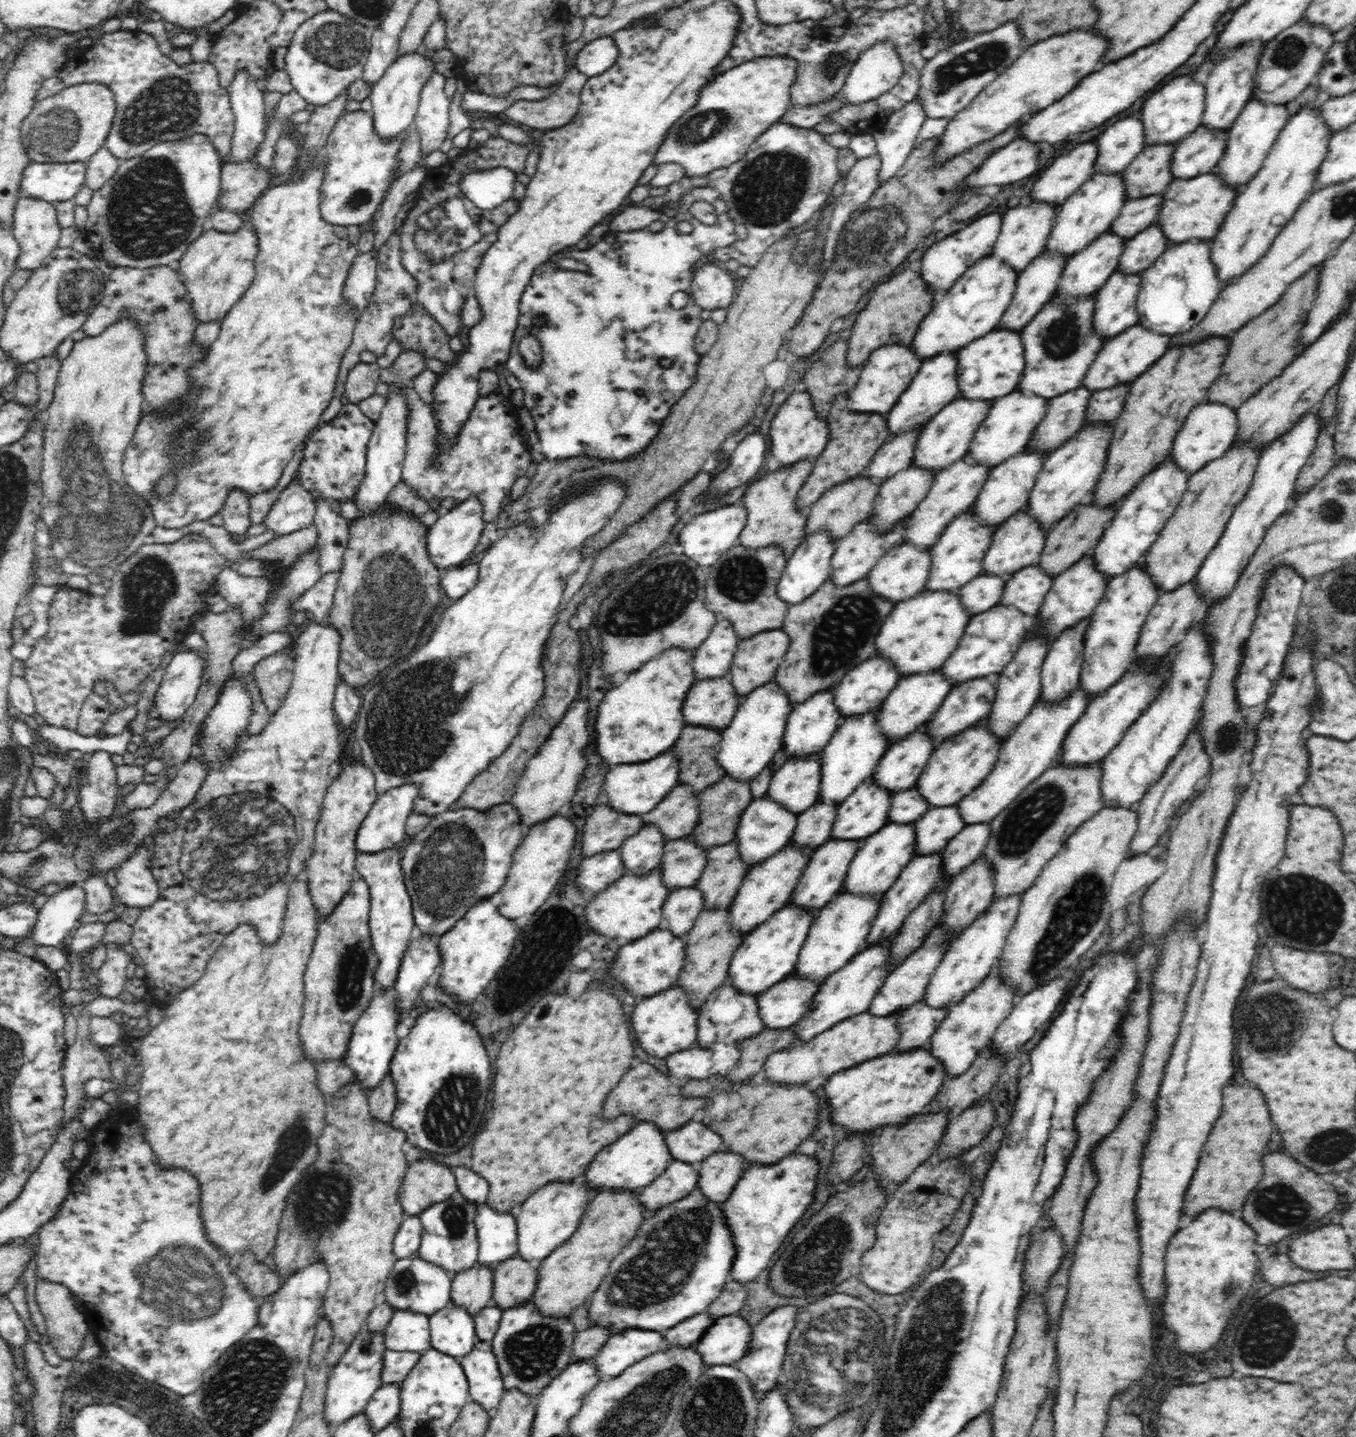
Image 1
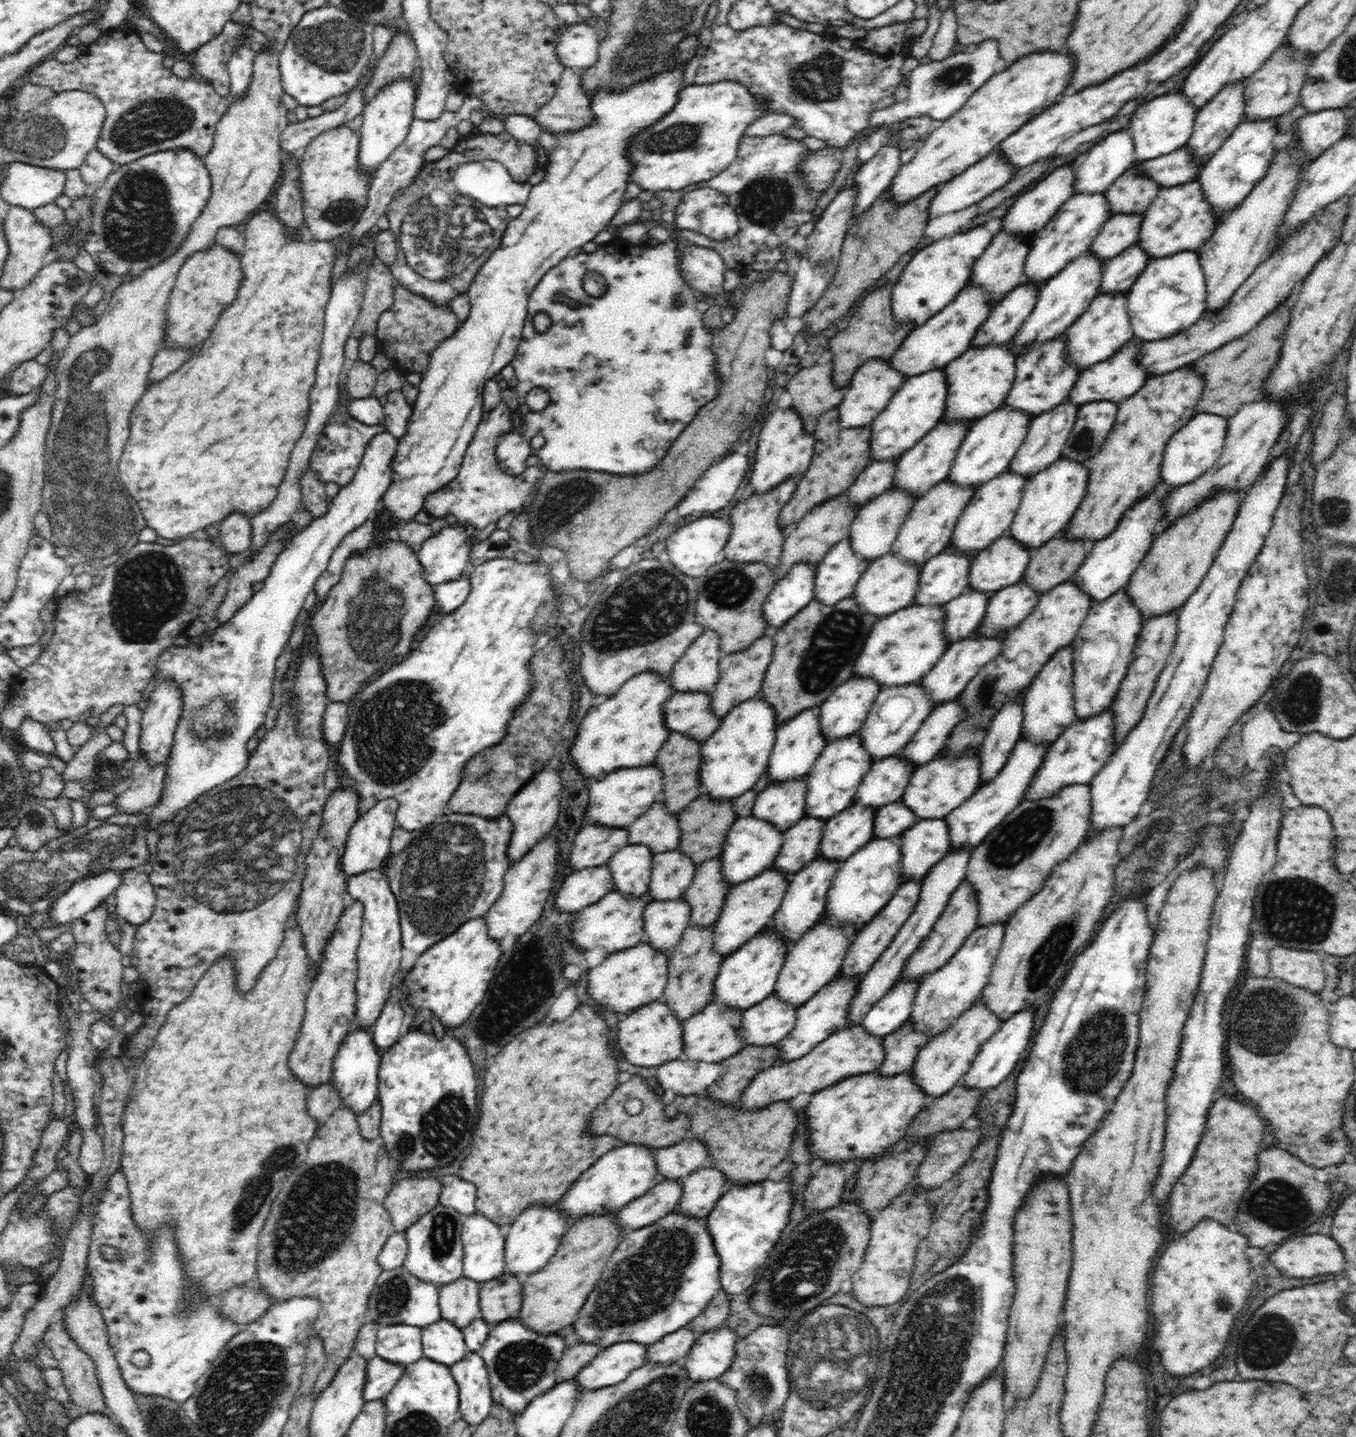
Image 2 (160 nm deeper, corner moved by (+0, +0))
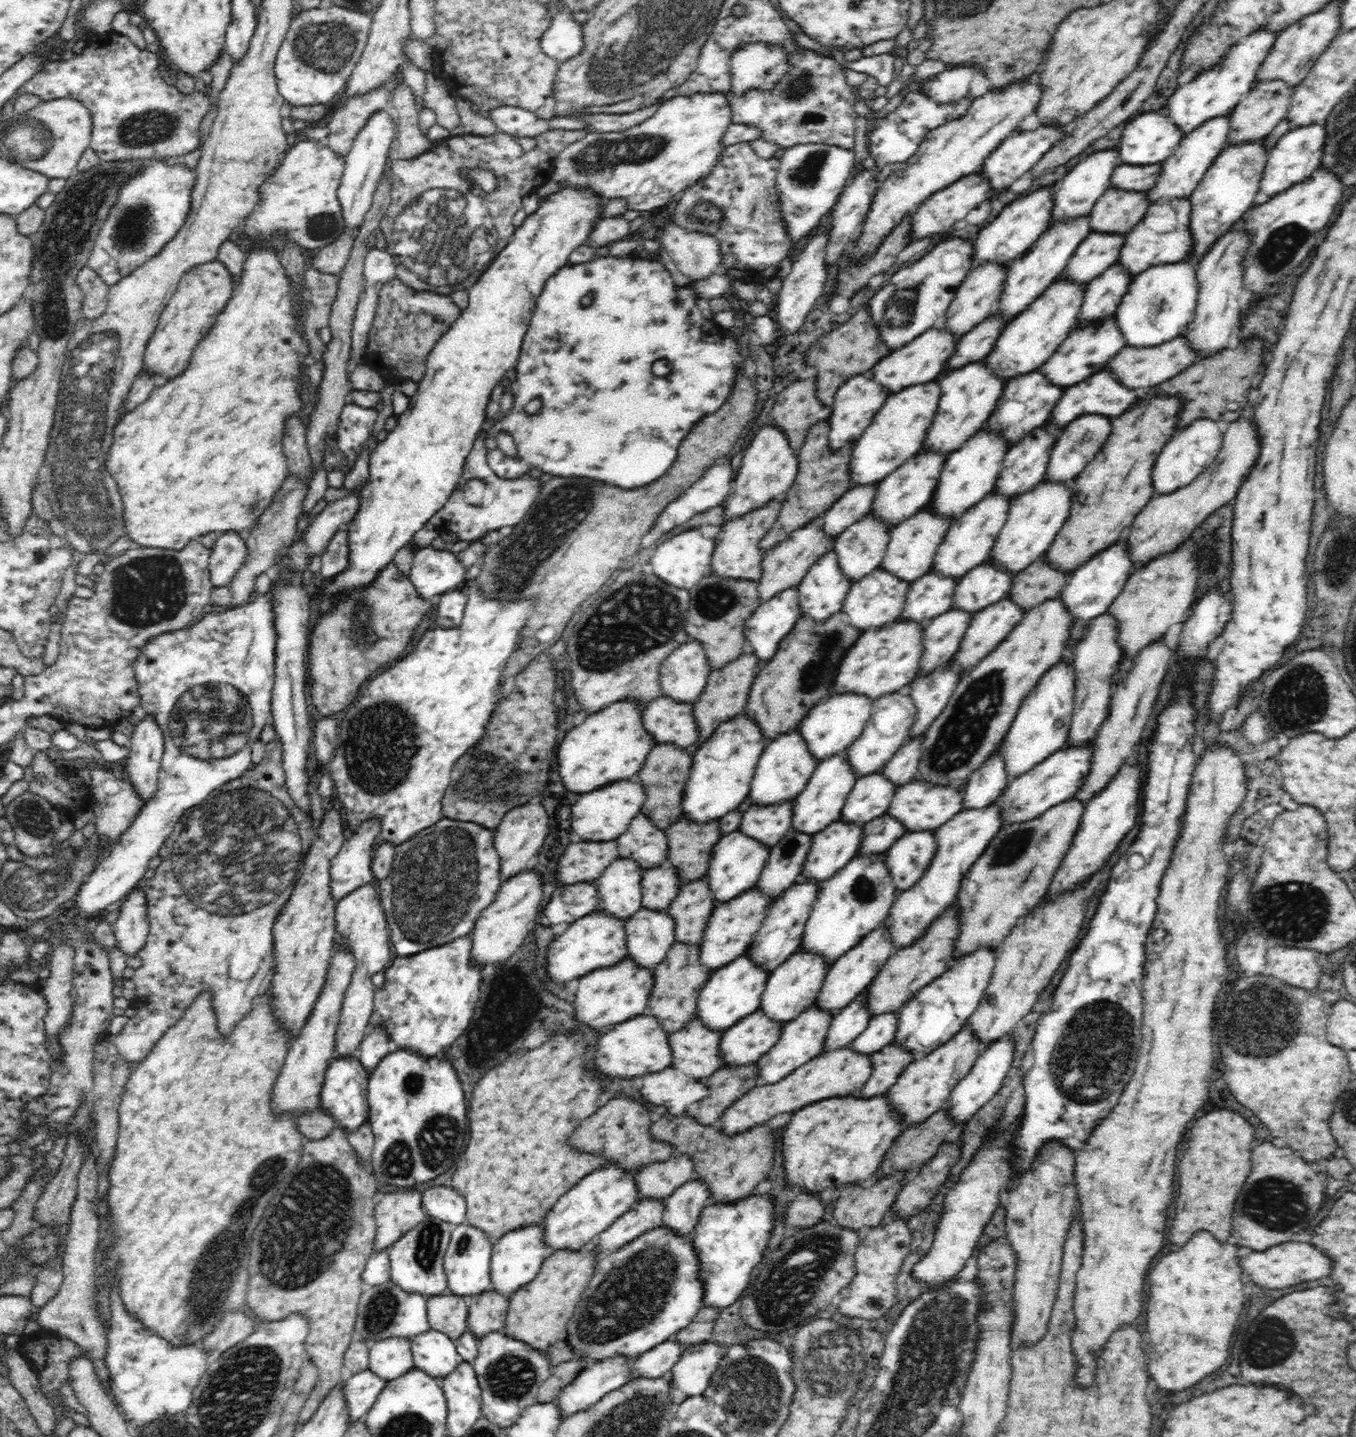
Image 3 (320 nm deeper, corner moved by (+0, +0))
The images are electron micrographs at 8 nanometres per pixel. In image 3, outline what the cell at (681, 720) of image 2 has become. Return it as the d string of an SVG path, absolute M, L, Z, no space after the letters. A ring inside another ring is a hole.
M664 694L644 706L643 725L657 745L670 744L686 750L699 741L692 703L676 702Z

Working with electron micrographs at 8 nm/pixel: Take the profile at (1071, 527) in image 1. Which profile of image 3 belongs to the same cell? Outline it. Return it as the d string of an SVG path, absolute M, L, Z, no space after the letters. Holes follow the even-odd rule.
M1043 556L1014 576L1009 596L1015 600L1016 604L1020 604L1020 607L1024 608L1025 613L1041 603L1047 602L1050 598L1056 598L1057 594L1061 594L1064 585L1067 583L1068 573L1051 568L1049 564L1050 562L1047 562Z

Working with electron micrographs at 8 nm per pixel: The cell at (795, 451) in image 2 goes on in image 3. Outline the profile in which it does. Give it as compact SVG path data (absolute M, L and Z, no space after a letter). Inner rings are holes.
M775 423L763 426L743 452L742 465L729 498L724 502L724 520L738 518L764 507L773 499L782 498L799 474L798 451L788 442L787 435Z

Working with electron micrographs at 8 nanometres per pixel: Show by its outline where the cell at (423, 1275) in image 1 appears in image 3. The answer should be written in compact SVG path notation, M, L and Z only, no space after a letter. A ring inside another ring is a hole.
M388 1280L384 1284L365 1288L360 1295L357 1319L355 1322L355 1338L373 1344L384 1338L410 1338L430 1330L427 1315L428 1296L404 1292L399 1284Z

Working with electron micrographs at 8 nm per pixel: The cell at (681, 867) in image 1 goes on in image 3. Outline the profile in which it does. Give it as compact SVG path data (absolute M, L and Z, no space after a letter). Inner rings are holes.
M671 864L654 866L643 872L641 906L648 910L666 911L680 890L682 881Z

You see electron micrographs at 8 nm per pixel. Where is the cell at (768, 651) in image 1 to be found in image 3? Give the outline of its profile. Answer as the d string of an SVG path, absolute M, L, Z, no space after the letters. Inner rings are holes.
M746 651L736 657L732 662L724 664L722 667L711 669L706 686L700 696L692 704L694 706L695 723L699 729L699 741L694 747L688 748L689 752L696 752L700 745L709 735L714 734L716 727L722 722L728 722L738 714L743 714L747 705L748 695L751 692L752 683L755 681L759 670L759 658Z

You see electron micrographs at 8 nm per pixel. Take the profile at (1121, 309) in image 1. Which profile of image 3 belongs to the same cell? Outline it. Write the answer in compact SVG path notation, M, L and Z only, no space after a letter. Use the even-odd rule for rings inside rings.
M1110 316L1100 322L1092 322L1088 326L1074 327L1068 338L1058 346L1058 350L1040 366L1039 370L1043 371L1043 374L1046 374L1046 377L1056 386L1063 386L1067 389L1105 368L1108 360L1126 345L1115 317Z

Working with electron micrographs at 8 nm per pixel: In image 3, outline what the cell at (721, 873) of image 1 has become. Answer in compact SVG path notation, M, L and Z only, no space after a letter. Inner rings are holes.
M705 877L690 883L684 882L666 910L675 922L675 940L700 943L717 904Z

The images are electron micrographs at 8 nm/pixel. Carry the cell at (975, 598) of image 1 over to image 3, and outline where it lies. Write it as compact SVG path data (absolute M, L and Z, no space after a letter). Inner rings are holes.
M952 608L926 623L918 676L930 674L951 660L973 616Z

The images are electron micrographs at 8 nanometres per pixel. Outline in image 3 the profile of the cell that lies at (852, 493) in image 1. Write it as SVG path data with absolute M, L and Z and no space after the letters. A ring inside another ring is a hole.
M812 520L805 524L803 528L792 532L792 535L776 547L763 553L763 573L759 580L759 597L762 602L768 602L772 596L776 596L780 591L786 590L790 586L799 586L800 581L806 576L810 567L828 551L833 551L836 539L830 539L822 531L821 522Z

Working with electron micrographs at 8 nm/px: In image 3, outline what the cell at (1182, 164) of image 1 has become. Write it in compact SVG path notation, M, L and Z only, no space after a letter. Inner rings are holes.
M1161 163L1146 166L1132 166L1131 164L1116 165L1110 175L1110 187L1122 190L1147 191L1158 178Z

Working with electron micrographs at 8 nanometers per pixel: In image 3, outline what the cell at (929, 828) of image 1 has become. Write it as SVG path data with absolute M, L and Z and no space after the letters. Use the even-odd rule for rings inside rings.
M934 830L906 832L887 850L887 867L898 893L922 878L935 852Z

